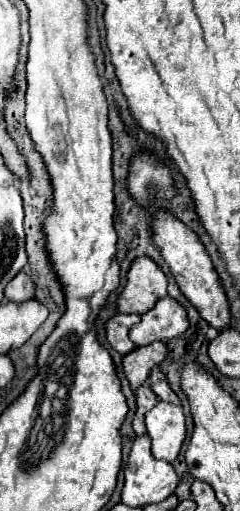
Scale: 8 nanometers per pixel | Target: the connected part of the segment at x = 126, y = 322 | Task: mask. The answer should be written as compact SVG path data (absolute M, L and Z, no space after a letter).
M115 313L111 319L105 321L107 341L121 355L127 355L129 351L135 349L135 343L129 339L129 327L135 325L137 321L139 321L139 315L123 315L123 313Z

